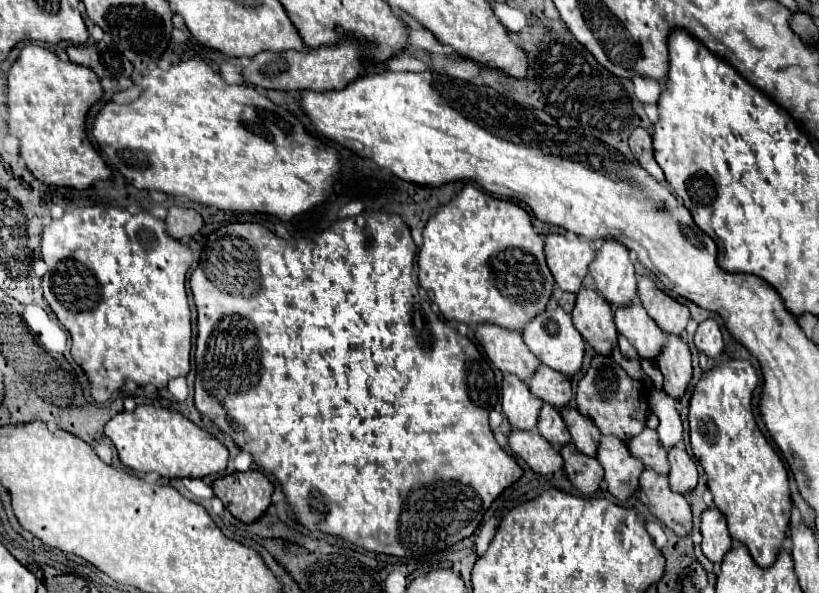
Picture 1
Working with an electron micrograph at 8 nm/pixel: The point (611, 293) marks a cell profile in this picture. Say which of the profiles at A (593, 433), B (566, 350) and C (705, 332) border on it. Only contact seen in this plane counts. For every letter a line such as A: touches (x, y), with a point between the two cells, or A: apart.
A: apart
B: apart
C: apart

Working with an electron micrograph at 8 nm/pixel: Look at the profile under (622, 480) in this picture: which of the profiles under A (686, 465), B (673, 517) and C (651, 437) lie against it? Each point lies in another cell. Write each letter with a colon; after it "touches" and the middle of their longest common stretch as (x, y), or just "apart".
A: apart
B: touches (638, 481)
C: touches (634, 455)

